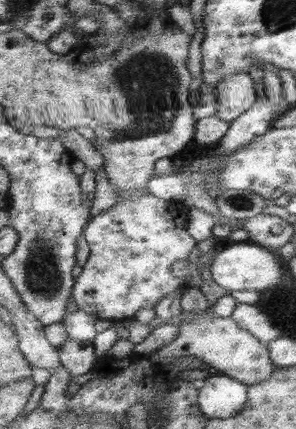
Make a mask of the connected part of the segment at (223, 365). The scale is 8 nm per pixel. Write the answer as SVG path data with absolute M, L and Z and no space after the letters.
M198 288L187 289L180 299L180 304L175 315L180 320L174 320L179 325L179 337L171 344L163 346L149 359L157 364L168 365L178 357L193 356L197 360L206 362L226 376L241 380L249 386L267 381L276 370L277 366L272 360L268 346L261 344L256 336L241 328L233 316L219 317L209 314L207 297Z

